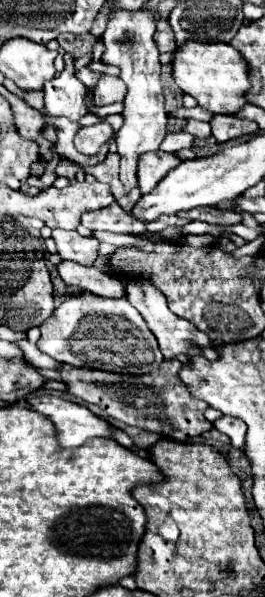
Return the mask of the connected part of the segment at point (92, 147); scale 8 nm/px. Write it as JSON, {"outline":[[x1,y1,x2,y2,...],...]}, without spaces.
{"outline":[[98,122,94,126,81,127,74,138,74,145,82,154,98,154,102,144,112,136,112,126,108,122]]}

